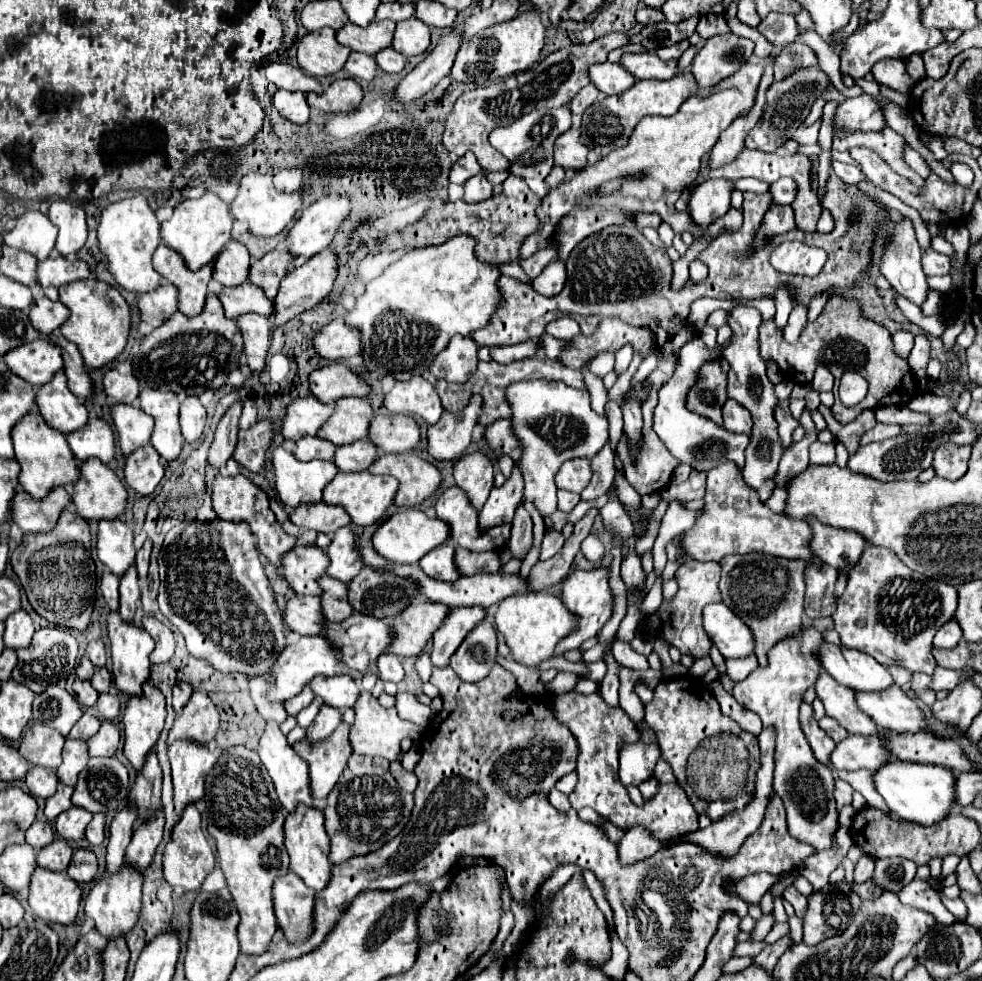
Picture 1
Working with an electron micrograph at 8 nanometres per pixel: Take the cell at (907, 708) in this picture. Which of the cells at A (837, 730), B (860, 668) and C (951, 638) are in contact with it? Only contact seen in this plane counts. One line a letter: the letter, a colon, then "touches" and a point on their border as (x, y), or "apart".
A: apart
B: touches (873, 690)
C: apart

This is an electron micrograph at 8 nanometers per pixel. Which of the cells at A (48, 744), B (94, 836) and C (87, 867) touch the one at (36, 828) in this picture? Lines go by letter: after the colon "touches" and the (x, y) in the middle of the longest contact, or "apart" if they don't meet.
A: apart
B: apart
C: apart

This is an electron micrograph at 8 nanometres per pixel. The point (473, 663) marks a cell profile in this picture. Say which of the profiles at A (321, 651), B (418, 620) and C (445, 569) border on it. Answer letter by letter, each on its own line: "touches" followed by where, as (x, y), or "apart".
A: apart
B: apart
C: apart

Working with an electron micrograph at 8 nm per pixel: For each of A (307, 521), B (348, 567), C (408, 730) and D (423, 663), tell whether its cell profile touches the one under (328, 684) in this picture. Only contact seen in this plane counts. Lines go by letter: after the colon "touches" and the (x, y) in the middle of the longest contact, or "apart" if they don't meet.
A: apart
B: apart
C: touches (357, 699)
D: apart

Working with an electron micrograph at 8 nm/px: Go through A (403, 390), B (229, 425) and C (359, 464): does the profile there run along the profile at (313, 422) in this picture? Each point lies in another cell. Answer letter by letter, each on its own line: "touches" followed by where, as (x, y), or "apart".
A: apart
B: apart
C: apart

